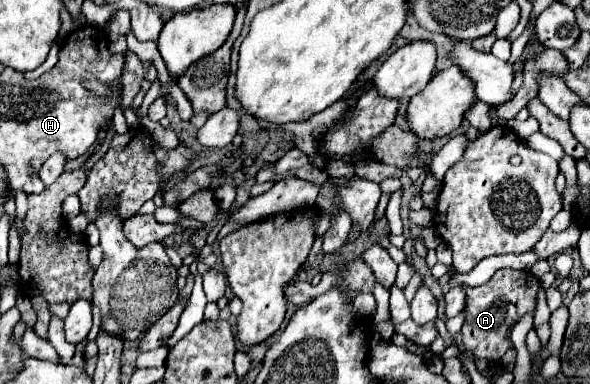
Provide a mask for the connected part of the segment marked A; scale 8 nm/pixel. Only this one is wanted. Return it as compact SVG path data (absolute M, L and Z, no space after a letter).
M497 270L495 276L481 286L463 286L467 294L467 304L465 304L465 322L461 328L461 342L465 350L469 350L475 360L499 360L509 348L511 340L505 336L507 334L507 324L517 322L525 312L533 310L537 304L537 290L539 290L539 280L525 270Z

